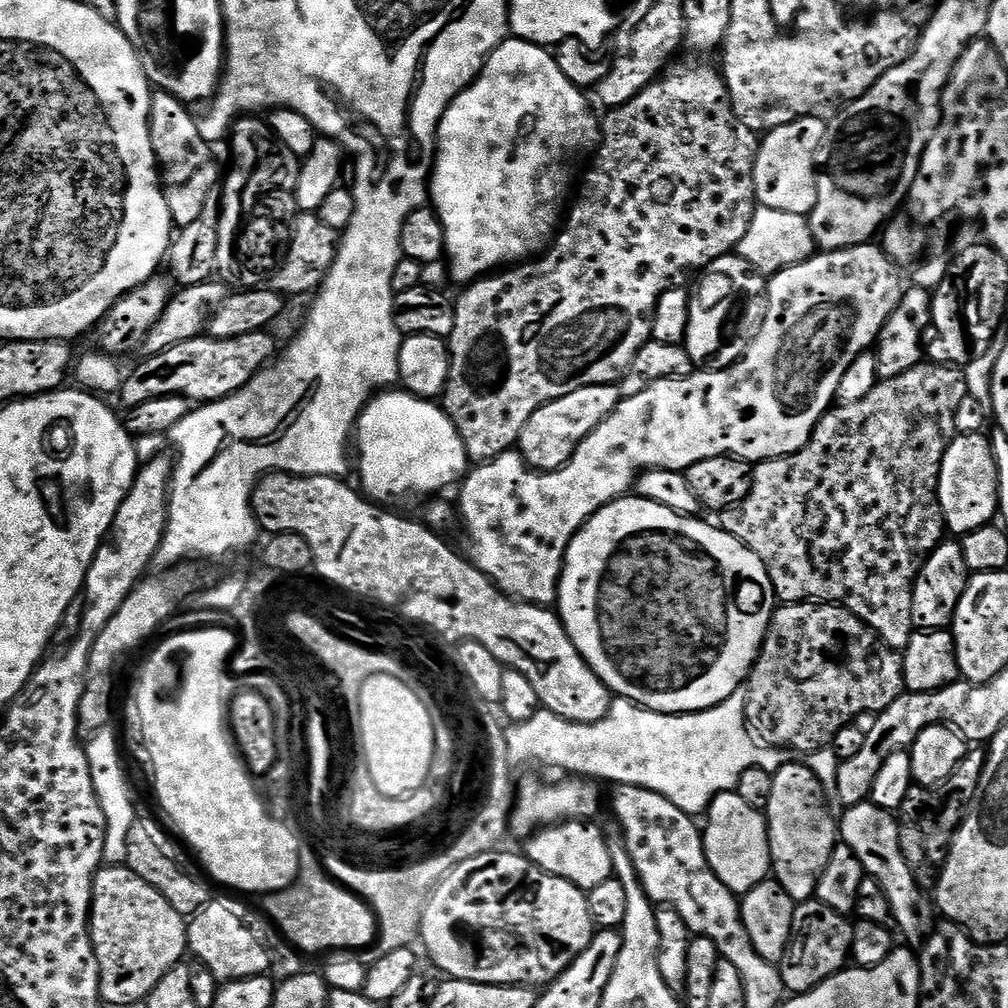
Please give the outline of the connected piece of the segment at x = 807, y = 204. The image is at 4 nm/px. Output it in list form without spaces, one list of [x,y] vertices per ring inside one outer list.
[[[816,114],[788,118],[785,124],[772,128],[764,136],[756,156],[750,160],[750,192],[756,195],[756,204],[770,210],[786,210],[786,214],[798,214],[807,217],[816,201],[816,178],[814,175],[814,161],[812,155],[816,149],[816,141],[824,132],[825,121]]]

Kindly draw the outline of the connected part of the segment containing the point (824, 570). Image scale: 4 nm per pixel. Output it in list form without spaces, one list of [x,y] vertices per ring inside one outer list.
[[[921,362],[921,363],[919,363],[919,364],[917,364],[917,365],[916,365],[916,367],[915,367],[915,368],[911,368],[911,369],[910,369],[910,371],[908,371],[908,372],[903,372],[903,373],[902,373],[902,374],[900,374],[900,375],[898,375],[898,376],[891,376],[891,377],[889,377],[889,378],[884,378],[884,379],[881,379],[881,380],[880,380],[880,381],[879,381],[879,382],[878,382],[878,383],[877,383],[877,384],[876,384],[876,385],[875,385],[875,386],[874,386],[874,390],[870,390],[870,394],[866,394],[866,398],[858,398],[858,402],[850,402],[850,403],[849,403],[849,404],[841,404],[841,403],[837,403],[837,404],[836,404],[836,405],[835,405],[835,406],[833,406],[833,407],[831,407],[831,408],[829,408],[829,409],[828,409],[828,411],[827,411],[827,412],[825,412],[825,414],[824,414],[824,416],[823,416],[823,417],[822,417],[822,418],[821,418],[821,420],[819,420],[819,421],[818,421],[818,423],[816,423],[816,429],[815,429],[815,430],[814,430],[814,431],[813,431],[813,432],[812,432],[812,436],[811,436],[811,437],[810,437],[810,438],[809,438],[809,439],[808,439],[808,441],[807,441],[807,442],[806,442],[806,446],[802,446],[802,448],[801,448],[801,450],[800,450],[800,452],[795,452],[795,453],[793,453],[793,455],[792,455],[792,456],[779,456],[779,457],[778,457],[778,458],[774,458],[774,459],[773,459],[773,460],[761,460],[761,461],[759,461],[759,463],[757,463],[757,464],[756,464],[756,465],[755,465],[755,467],[753,467],[753,468],[752,468],[752,469],[751,469],[751,472],[750,472],[750,477],[751,477],[751,487],[750,487],[750,488],[749,488],[749,489],[748,489],[748,491],[747,491],[747,492],[746,492],[746,493],[745,493],[745,495],[744,495],[744,499],[743,499],[743,500],[741,500],[741,501],[740,501],[740,502],[739,502],[739,503],[738,503],[738,504],[736,504],[736,505],[735,505],[735,506],[733,506],[733,507],[731,507],[731,508],[722,508],[722,509],[719,509],[719,511],[717,511],[717,512],[716,512],[716,513],[715,513],[715,516],[716,516],[716,517],[714,517],[714,523],[715,523],[715,525],[716,525],[716,527],[718,527],[718,528],[721,528],[721,530],[723,530],[723,531],[724,531],[724,532],[725,532],[725,533],[726,533],[726,534],[730,534],[730,535],[731,535],[731,536],[737,536],[737,537],[738,537],[738,539],[740,539],[740,540],[741,540],[741,541],[742,541],[742,542],[743,542],[743,543],[744,543],[744,544],[745,544],[745,545],[746,545],[746,546],[747,546],[747,548],[748,548],[748,549],[750,549],[750,551],[752,551],[752,553],[754,553],[754,554],[755,554],[755,556],[756,556],[756,557],[757,557],[757,558],[758,558],[758,559],[759,559],[759,560],[760,560],[760,563],[761,563],[761,565],[762,565],[762,567],[763,567],[763,569],[764,569],[764,571],[765,571],[765,573],[766,573],[766,580],[767,580],[767,583],[768,583],[768,584],[769,584],[769,585],[770,585],[770,588],[771,588],[771,583],[772,583],[772,588],[773,588],[773,590],[774,590],[774,591],[776,591],[776,596],[777,596],[777,598],[778,598],[778,599],[777,599],[777,601],[780,601],[780,602],[783,602],[783,603],[785,603],[785,604],[802,604],[802,603],[805,603],[805,602],[823,602],[823,603],[826,603],[826,604],[839,604],[839,605],[840,605],[840,607],[841,607],[841,608],[845,608],[845,610],[846,610],[846,611],[848,611],[848,612],[852,612],[852,613],[854,613],[854,615],[855,615],[855,616],[856,616],[856,617],[858,617],[858,619],[860,619],[860,620],[861,620],[861,622],[862,622],[862,623],[863,623],[863,624],[868,624],[868,625],[870,625],[870,626],[871,626],[871,628],[872,628],[872,629],[874,629],[874,630],[875,630],[875,632],[876,632],[876,634],[877,634],[877,636],[879,636],[879,637],[880,637],[880,639],[881,639],[881,640],[883,640],[883,641],[884,641],[884,643],[886,643],[886,644],[889,644],[889,645],[890,645],[890,646],[891,646],[891,647],[892,647],[892,648],[894,648],[894,649],[897,649],[897,650],[903,650],[903,649],[905,649],[905,648],[907,648],[907,647],[908,647],[908,643],[909,643],[909,642],[910,642],[910,641],[911,641],[911,640],[912,640],[912,633],[913,633],[913,631],[914,631],[914,619],[913,619],[913,617],[912,617],[912,616],[913,616],[913,614],[914,614],[914,592],[915,592],[915,590],[916,590],[916,580],[917,580],[917,579],[919,579],[919,577],[920,577],[920,572],[921,572],[921,571],[923,571],[923,569],[924,569],[924,564],[925,564],[925,563],[927,563],[927,561],[928,561],[928,558],[929,558],[929,556],[931,556],[931,555],[932,555],[932,553],[933,553],[933,552],[935,552],[935,551],[936,551],[936,549],[937,549],[937,548],[939,548],[939,547],[941,547],[941,545],[943,545],[943,544],[944,544],[944,543],[945,543],[945,540],[944,540],[944,508],[943,508],[943,506],[942,506],[942,505],[940,505],[940,475],[942,475],[942,474],[943,474],[943,472],[944,472],[944,459],[946,459],[946,458],[947,458],[947,456],[948,456],[948,451],[950,451],[950,450],[951,450],[951,448],[952,448],[952,443],[954,443],[954,442],[955,442],[955,440],[956,440],[956,435],[958,435],[958,434],[959,434],[959,432],[968,432],[968,431],[970,431],[970,430],[971,430],[971,428],[972,428],[972,423],[974,423],[974,422],[975,422],[975,420],[976,420],[976,400],[975,400],[975,398],[974,398],[974,397],[972,397],[972,388],[971,388],[971,386],[970,386],[970,385],[968,385],[968,380],[967,380],[967,378],[966,378],[966,377],[964,377],[964,376],[963,376],[963,374],[962,374],[962,373],[960,373],[960,372],[963,372],[963,371],[961,371],[961,369],[960,369],[960,368],[959,368],[959,367],[956,367],[956,366],[949,366],[949,365],[948,365],[948,364],[947,364],[947,363],[944,363],[944,364],[945,364],[945,365],[944,365],[944,364],[928,364],[928,363],[929,363],[929,362]]]

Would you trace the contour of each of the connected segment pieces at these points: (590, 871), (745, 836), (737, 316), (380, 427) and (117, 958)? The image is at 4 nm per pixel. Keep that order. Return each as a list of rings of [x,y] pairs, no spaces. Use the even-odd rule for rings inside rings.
[[[566,820],[551,826],[544,826],[527,837],[528,860],[542,871],[566,878],[575,888],[587,890],[598,886],[598,882],[610,879],[610,860],[598,833],[586,828],[580,820]]]
[[[725,790],[716,793],[707,801],[708,813],[704,816],[704,833],[698,836],[698,843],[704,854],[704,863],[734,894],[748,892],[761,883],[766,872],[766,860],[762,855],[762,836],[756,833],[752,819],[757,819],[758,812],[751,808],[749,801],[735,791]]]
[[[739,254],[728,255],[717,255],[699,273],[701,276],[697,278],[696,285],[693,286],[692,294],[690,292],[687,297],[688,308],[682,346],[688,357],[692,359],[693,365],[696,366],[703,365],[700,364],[703,360],[714,359],[727,344],[740,339],[743,341],[759,325],[764,315],[765,281]]]
[[[396,390],[373,395],[354,423],[354,452],[356,448],[360,455],[359,487],[363,495],[388,502],[384,500],[391,496],[436,492],[447,484],[455,485],[469,471],[470,457],[443,407],[410,392],[392,391]]]
[[[101,866],[96,869],[96,873],[92,878],[92,906],[88,918],[88,935],[92,941],[92,953],[96,956],[96,962],[100,967],[100,998],[105,1005],[108,1004],[136,1004],[147,1001],[150,990],[154,988],[175,964],[181,963],[185,959],[186,949],[188,947],[188,926],[185,917],[178,914],[178,910],[174,910],[174,906],[170,906],[170,902],[166,902],[166,898],[162,898],[162,894],[158,894],[158,890],[154,890],[154,886],[150,886],[146,882],[142,882],[142,878],[138,878],[138,874],[134,874],[126,866],[120,868],[112,868],[116,866]]]

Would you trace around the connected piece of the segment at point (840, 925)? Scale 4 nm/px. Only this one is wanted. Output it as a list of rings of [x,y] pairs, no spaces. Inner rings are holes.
[[[815,898],[801,900],[790,912],[788,945],[778,961],[780,978],[789,993],[799,994],[816,988],[823,980],[829,980],[849,963],[852,951],[852,924],[842,912],[830,910]]]

